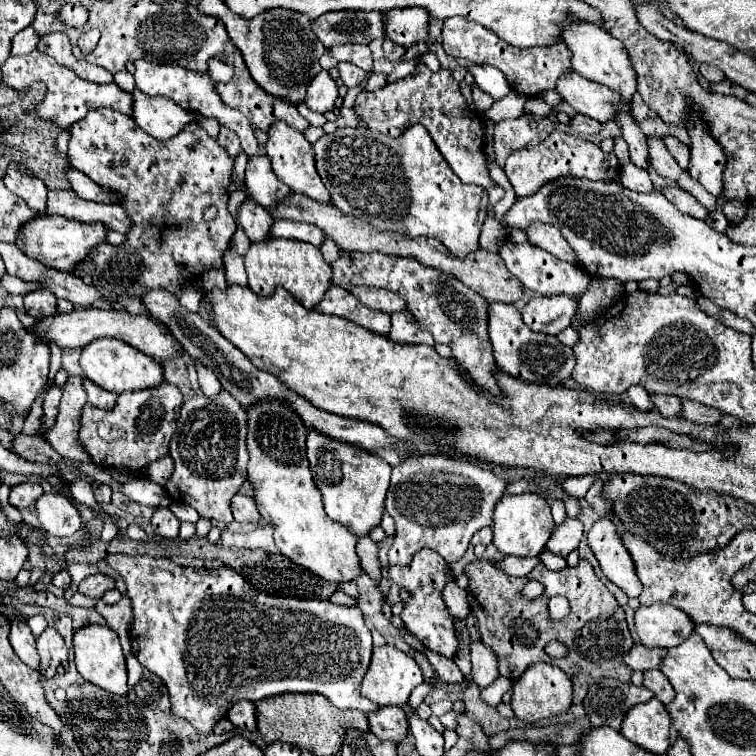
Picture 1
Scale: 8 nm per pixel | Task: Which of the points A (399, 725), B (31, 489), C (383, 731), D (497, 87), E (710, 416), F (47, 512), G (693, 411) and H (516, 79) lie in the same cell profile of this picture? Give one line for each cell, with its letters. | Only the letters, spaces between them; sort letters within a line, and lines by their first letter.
A C
B
D
E G
F
H

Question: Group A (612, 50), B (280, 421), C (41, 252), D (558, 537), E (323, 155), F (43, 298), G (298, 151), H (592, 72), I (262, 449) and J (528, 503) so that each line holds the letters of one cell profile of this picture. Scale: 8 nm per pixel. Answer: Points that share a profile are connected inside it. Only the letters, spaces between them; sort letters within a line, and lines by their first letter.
A H
B I
C
D
E
F
G
J

